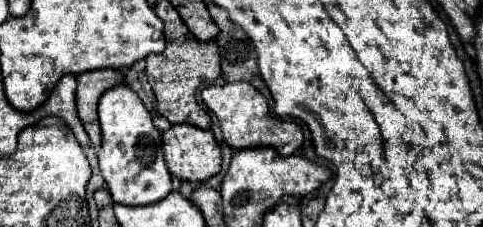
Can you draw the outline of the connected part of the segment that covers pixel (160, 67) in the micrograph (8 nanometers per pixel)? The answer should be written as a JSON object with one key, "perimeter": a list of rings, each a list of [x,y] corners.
{"perimeter":[[[165,19],[165,37],[167,37],[165,51],[159,55],[147,55],[145,59],[147,63],[145,75],[157,97],[157,111],[173,125],[189,123],[201,129],[209,129],[211,117],[207,111],[199,107],[197,87],[207,83],[209,77],[221,75],[221,59],[219,59],[217,45],[213,41],[209,43],[197,41],[185,27],[183,19]]]}

